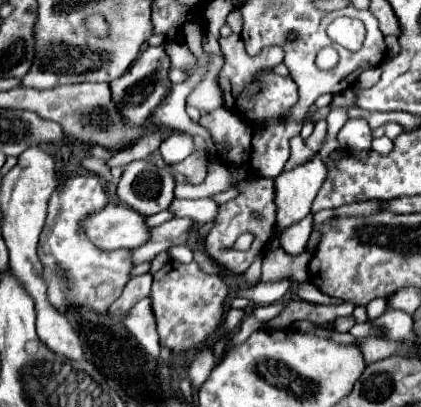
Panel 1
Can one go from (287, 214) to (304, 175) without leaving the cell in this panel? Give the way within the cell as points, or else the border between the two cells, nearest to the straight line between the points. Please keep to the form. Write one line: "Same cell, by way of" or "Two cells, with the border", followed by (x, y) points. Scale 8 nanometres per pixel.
Same cell, by way of (292, 209)

